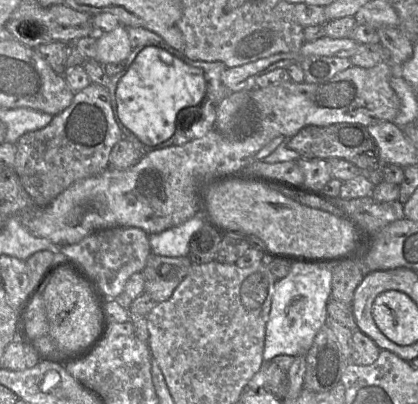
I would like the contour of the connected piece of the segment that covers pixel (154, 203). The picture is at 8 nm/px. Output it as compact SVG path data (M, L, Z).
M379 63L371 68L362 68L358 66L351 66L348 69L337 73L331 79L319 83L295 83L293 81L283 82L280 84L269 85L265 88L256 87L251 91L251 102L253 104L254 121L253 121L253 131L241 138L228 137L216 129L210 130L207 134L200 138L193 139L192 141L182 145L182 146L170 146L160 150L155 150L150 153L143 155L141 160L134 166L125 169L118 170L113 168L107 168L102 173L79 180L72 184L70 187L65 189L61 194L59 194L49 205L45 207L34 206L32 209L26 210L26 212L21 212L16 215L21 215L21 223L23 226L35 237L46 238L50 240L56 246L63 246L69 244L75 244L80 242L86 236L102 229L113 228L113 227L137 227L144 230L147 234L160 233L169 228L178 226L185 221L193 218L196 215L196 203L195 203L195 187L196 185L206 179L218 177L223 174L240 172L247 165L255 161L255 155L259 152L265 145L271 142L274 138L278 136L284 136L285 138L291 138L296 135L302 128L309 125L315 126L327 126L336 123L359 123L364 126L369 126L372 124L377 124L380 122L393 122L397 116L401 101L396 92L390 86L391 69L385 63Z

